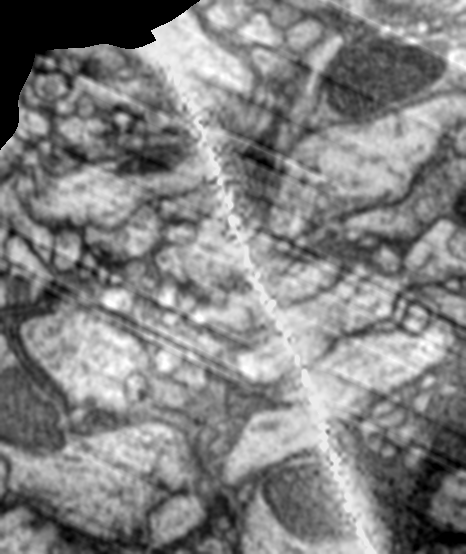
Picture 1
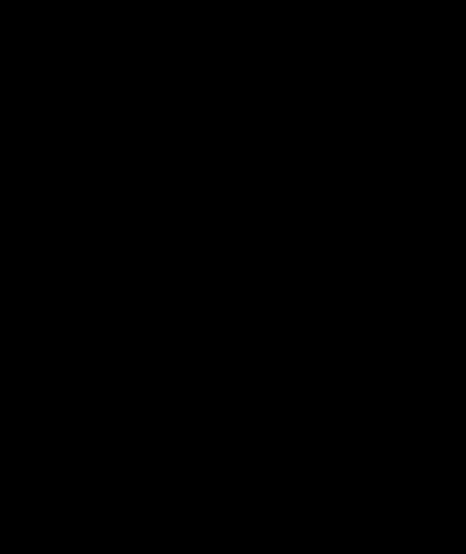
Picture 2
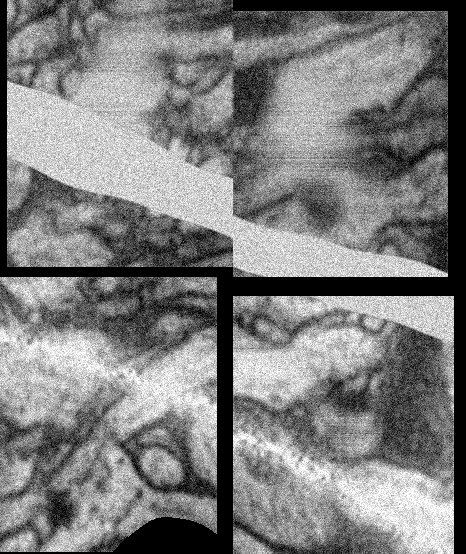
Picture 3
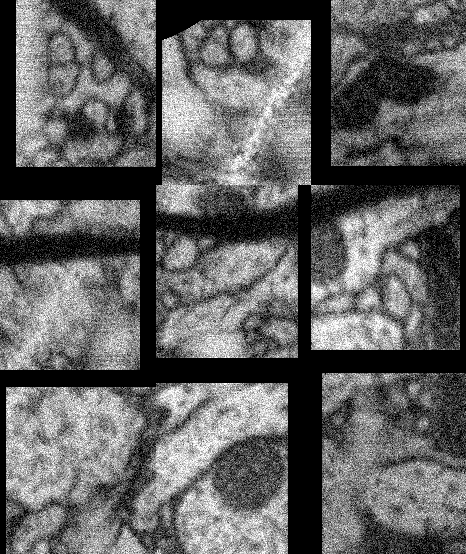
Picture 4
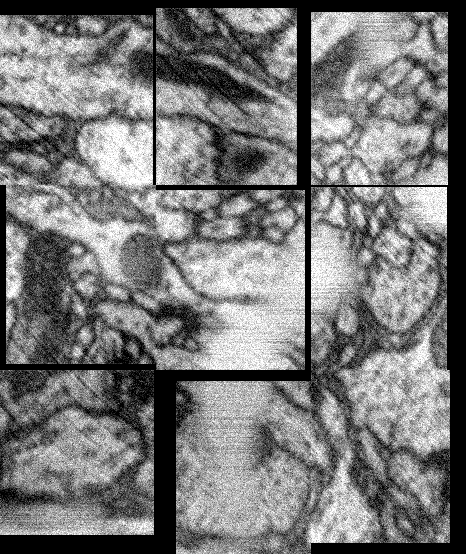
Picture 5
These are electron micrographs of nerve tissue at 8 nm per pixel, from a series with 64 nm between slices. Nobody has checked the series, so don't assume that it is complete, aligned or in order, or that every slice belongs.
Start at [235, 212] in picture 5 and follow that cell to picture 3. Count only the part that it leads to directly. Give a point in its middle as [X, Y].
[254, 144]

